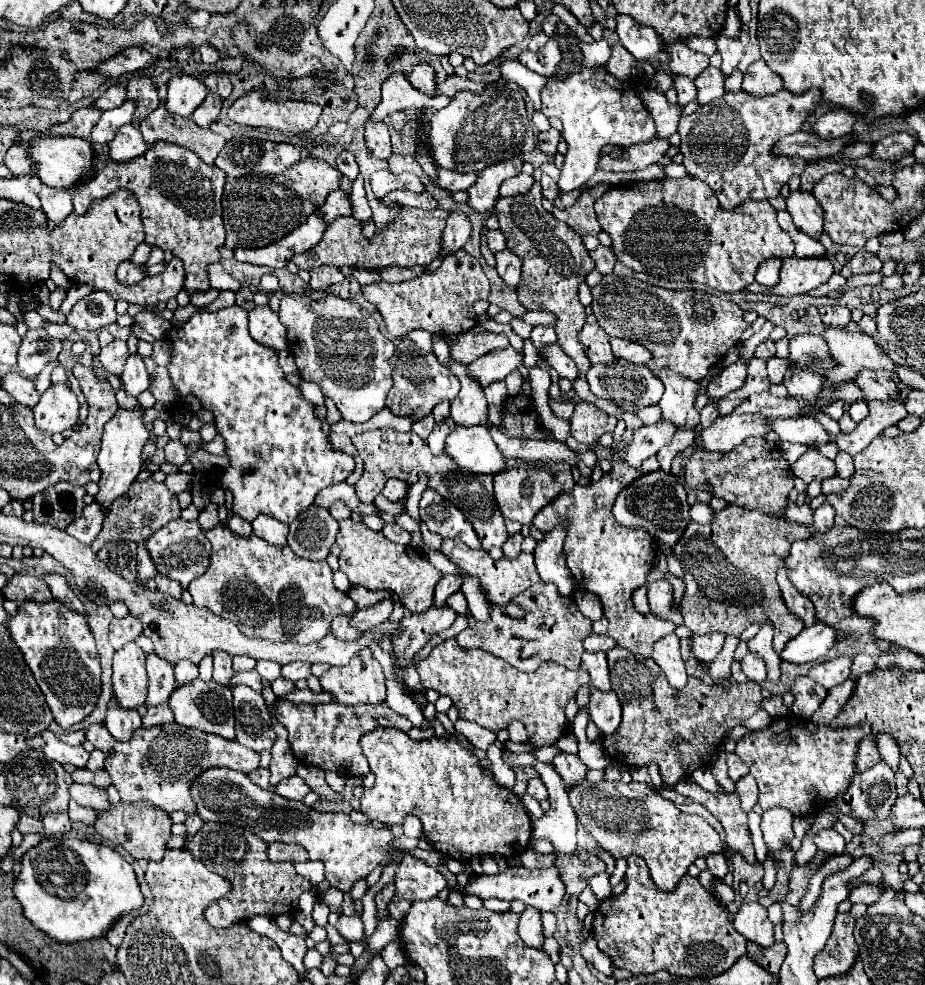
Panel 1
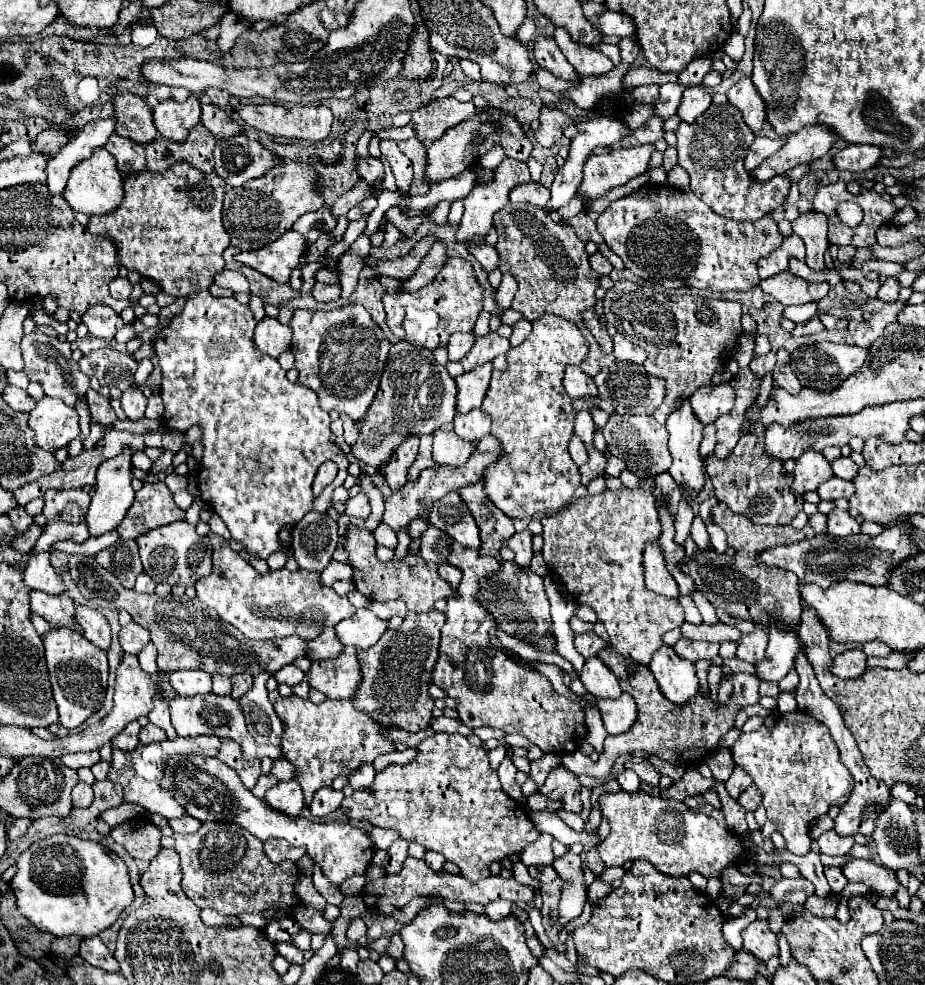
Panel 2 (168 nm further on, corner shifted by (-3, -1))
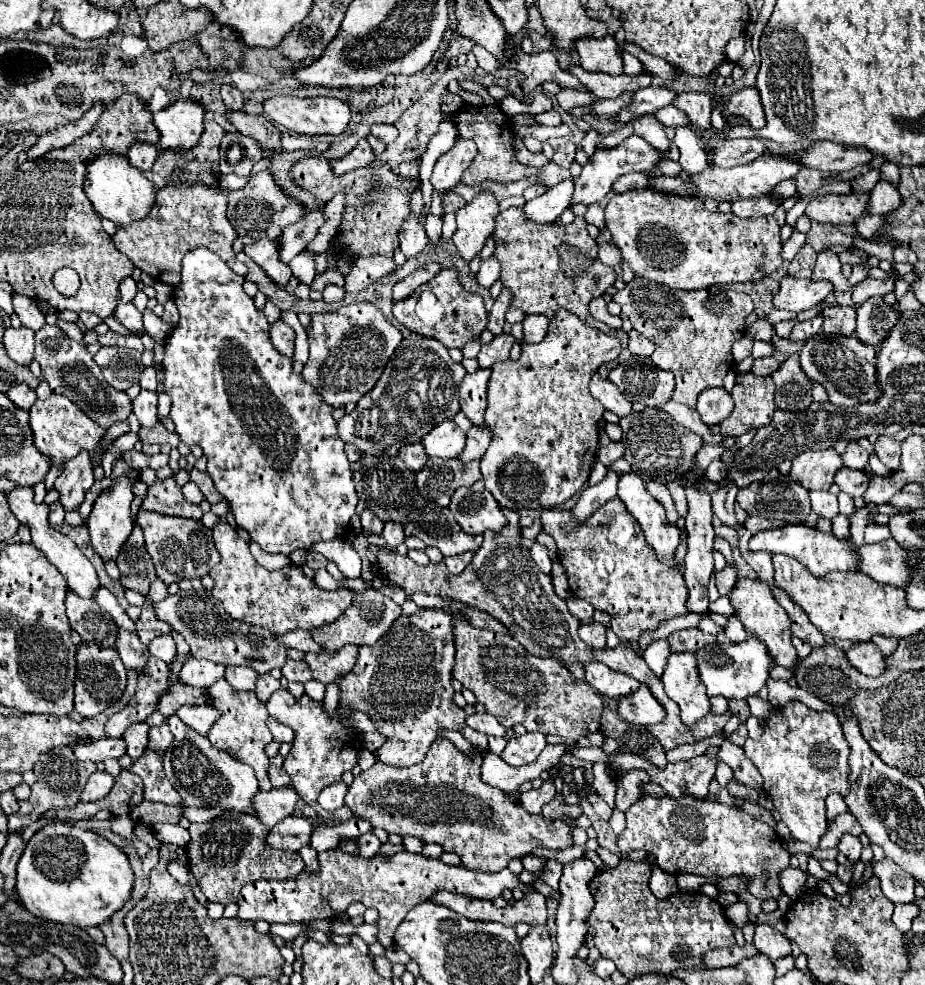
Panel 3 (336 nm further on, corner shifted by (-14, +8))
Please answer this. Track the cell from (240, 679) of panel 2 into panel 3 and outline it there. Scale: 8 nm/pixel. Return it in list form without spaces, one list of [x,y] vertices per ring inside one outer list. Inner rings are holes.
[[[261,674],[259,680],[257,680],[257,688],[255,688],[255,694],[259,696],[259,700],[267,702],[269,696],[279,688],[279,680],[275,680],[271,674]]]

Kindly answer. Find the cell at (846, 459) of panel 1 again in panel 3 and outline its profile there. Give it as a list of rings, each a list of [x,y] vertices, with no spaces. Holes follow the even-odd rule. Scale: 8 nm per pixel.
[[[849,442],[847,450],[841,454],[843,462],[847,468],[855,468],[855,470],[863,470],[863,466],[867,464],[869,460],[869,452],[865,448],[861,448],[857,442]]]

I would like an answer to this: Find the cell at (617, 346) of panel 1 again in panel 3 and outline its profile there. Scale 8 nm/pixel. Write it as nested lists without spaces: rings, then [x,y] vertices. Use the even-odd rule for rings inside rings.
[[[631,330],[629,332],[629,350],[631,354],[637,354],[637,356],[651,356],[653,354],[653,344],[651,340],[647,340],[643,334],[639,334],[637,330]]]

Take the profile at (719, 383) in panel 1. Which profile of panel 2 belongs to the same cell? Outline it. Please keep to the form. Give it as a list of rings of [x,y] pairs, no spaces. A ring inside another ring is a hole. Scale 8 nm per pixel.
[[[720,383],[720,385],[704,385],[704,389],[698,389],[690,397],[690,405],[696,413],[696,417],[708,425],[714,423],[720,415],[728,413],[734,407],[736,393],[730,383]]]

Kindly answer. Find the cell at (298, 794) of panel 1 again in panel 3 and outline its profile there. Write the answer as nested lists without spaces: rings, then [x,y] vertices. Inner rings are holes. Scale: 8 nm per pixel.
[[[273,788],[271,792],[259,790],[253,800],[253,812],[259,822],[263,822],[267,828],[273,828],[283,818],[291,816],[297,806],[297,792],[295,788]]]

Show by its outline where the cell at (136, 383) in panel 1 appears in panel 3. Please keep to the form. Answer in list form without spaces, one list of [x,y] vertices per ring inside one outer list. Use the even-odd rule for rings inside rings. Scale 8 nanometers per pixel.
[[[141,390],[141,394],[133,400],[133,414],[137,416],[141,426],[153,428],[159,422],[159,418],[157,418],[157,392]]]

